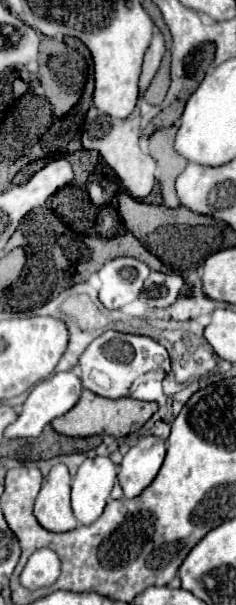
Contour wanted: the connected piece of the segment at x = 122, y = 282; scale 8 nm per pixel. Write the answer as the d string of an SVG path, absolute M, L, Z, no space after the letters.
M118 257L108 261L98 277L102 279L100 301L106 309L120 309L138 299L146 277L150 275L148 265L134 257Z

